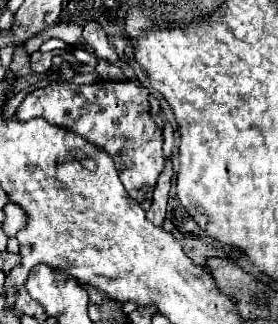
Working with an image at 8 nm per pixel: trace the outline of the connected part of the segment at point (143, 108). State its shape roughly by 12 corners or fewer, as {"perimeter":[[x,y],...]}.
{"perimeter":[[134,82],[50,84],[18,120],[44,118],[102,148],[144,210],[162,130]]}

